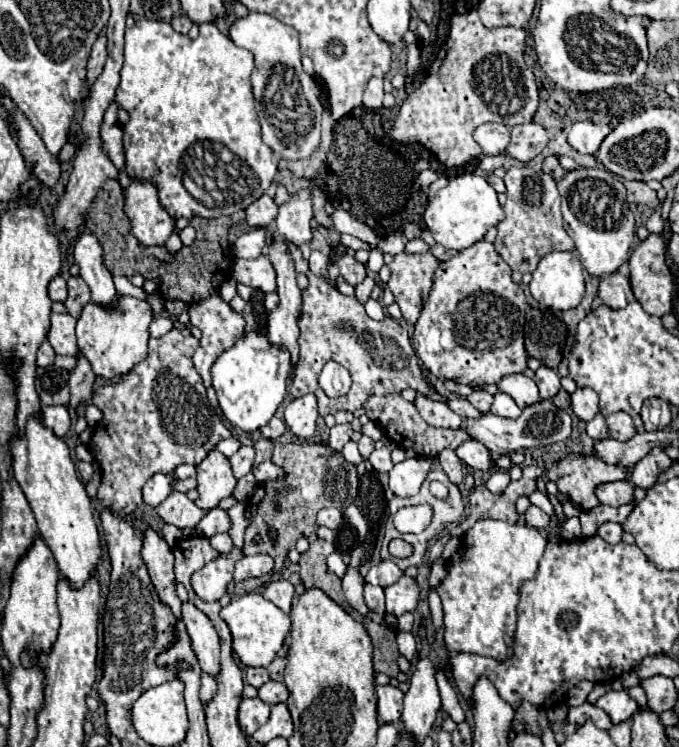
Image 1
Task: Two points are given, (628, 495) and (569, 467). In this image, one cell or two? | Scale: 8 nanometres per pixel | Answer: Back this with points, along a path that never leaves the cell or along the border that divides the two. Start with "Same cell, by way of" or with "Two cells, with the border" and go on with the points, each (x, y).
Two cells, with the border (596, 498), (596, 486), (599, 486), (600, 484), (606, 482), (616, 482), (616, 480), (628, 479)

